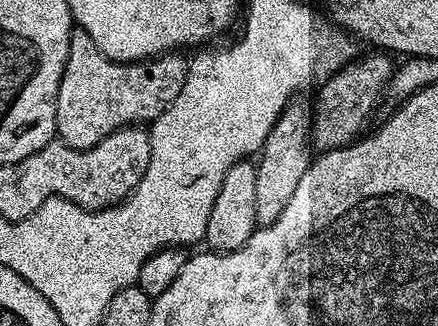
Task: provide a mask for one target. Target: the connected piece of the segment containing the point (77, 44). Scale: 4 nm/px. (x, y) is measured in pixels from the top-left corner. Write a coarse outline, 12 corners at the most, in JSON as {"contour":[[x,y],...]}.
{"contour":[[73,28],[56,137],[92,149],[155,121],[190,72],[180,55],[117,63]]}

